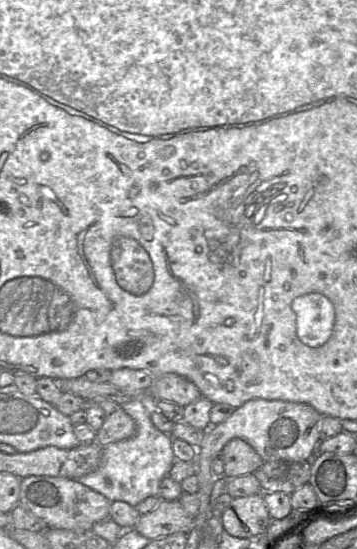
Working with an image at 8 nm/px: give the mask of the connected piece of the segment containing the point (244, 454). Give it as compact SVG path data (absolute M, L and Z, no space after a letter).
M233 438L223 447L224 475L238 477L253 474L263 463L259 454L244 440Z

